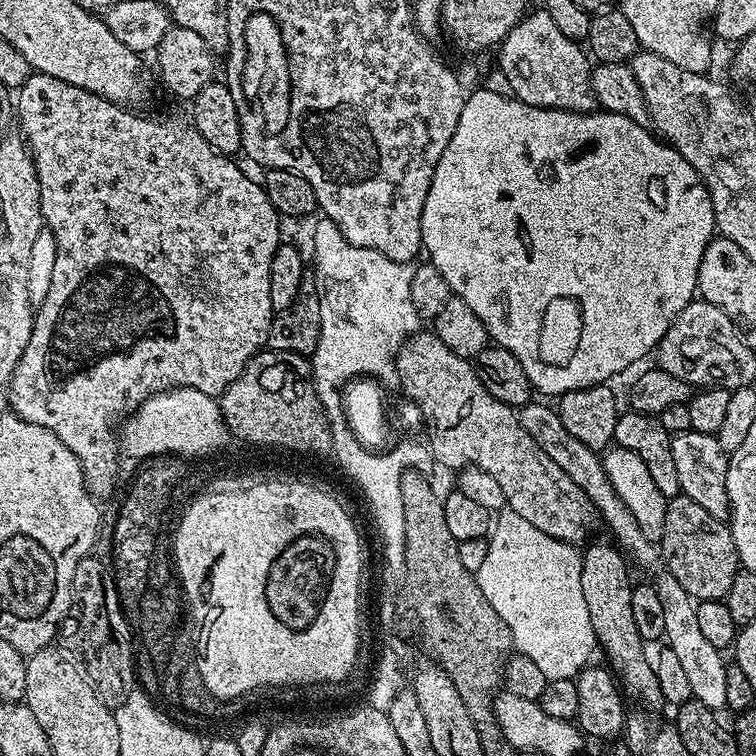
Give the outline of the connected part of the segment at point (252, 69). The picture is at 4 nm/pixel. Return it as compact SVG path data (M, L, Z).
M253 11L240 36L245 41L249 58L246 68L246 94L256 98L257 109L261 111L264 131L269 135L281 135L292 115L292 79L289 74L288 52L282 38L280 24L268 12Z

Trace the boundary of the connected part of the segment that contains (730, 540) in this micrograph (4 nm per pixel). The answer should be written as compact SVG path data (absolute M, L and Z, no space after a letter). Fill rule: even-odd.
M683 494L671 497L668 501L666 522L658 541L658 547L670 574L674 574L674 578L678 578L678 586L682 586L682 590L686 590L686 594L690 594L697 602L724 600L730 590L730 582L734 582L734 574L741 571L731 527L725 521L714 518L714 514L710 514L710 510L702 510L702 506L698 506L698 502L694 502L689 496Z

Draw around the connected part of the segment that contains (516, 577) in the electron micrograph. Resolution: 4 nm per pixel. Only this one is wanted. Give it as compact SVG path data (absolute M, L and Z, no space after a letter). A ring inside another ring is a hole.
M504 510L495 517L494 531L488 540L488 562L475 574L482 594L497 610L506 611L508 628L512 631L515 651L528 656L546 674L548 681L570 679L575 681L583 668L589 667L592 651L597 651L598 641L594 626L590 626L590 610L586 610L586 598L582 598L582 555L564 540L542 534L538 526L526 522L522 514Z

